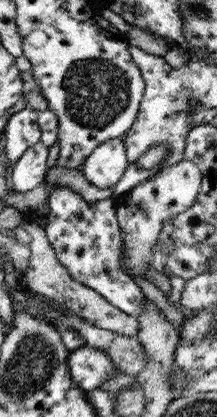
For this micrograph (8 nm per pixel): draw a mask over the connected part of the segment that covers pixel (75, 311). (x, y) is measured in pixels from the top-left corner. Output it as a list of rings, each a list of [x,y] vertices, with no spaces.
[[[22,214],[21,222],[18,226],[21,226],[31,237],[27,245],[30,249],[28,265],[26,272],[24,272],[22,276],[22,282],[26,289],[32,293],[42,295],[45,300],[51,303],[56,303],[56,305],[68,309],[72,315],[80,317],[82,321],[90,323],[92,327],[108,329],[108,331],[114,331],[118,333],[118,335],[130,337],[136,335],[136,332],[138,332],[138,323],[134,317],[110,305],[100,294],[74,280],[74,278],[68,274],[68,270],[58,263],[44,230],[42,230],[38,224],[32,222],[31,215]]]

